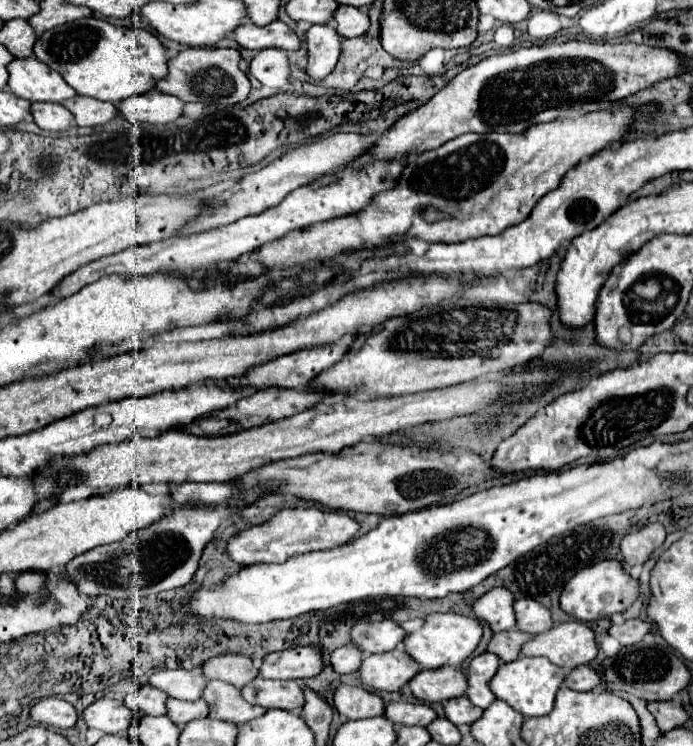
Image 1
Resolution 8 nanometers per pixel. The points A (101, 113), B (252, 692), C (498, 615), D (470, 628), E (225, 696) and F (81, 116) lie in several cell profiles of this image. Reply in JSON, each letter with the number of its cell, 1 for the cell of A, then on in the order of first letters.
{"A":1,"B":2,"C":3,"D":4,"E":5,"F":1}

